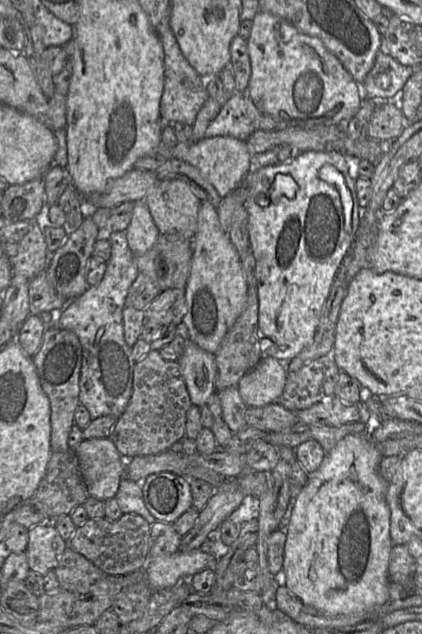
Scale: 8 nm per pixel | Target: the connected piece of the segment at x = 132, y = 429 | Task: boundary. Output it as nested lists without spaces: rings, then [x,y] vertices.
[[[151,349],[134,366],[130,401],[117,419],[109,440],[124,460],[168,451],[185,436],[186,415],[191,405],[178,361],[165,361],[159,351]]]

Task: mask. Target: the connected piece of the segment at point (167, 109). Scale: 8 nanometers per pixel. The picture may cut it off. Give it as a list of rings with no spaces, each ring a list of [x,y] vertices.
[[[171,1],[156,28],[164,53],[164,83],[159,103],[158,124],[161,124],[161,126],[169,126],[171,122],[181,122],[192,125],[198,111],[209,96],[203,85],[202,77],[191,67],[179,48],[175,35],[170,27],[170,16]]]

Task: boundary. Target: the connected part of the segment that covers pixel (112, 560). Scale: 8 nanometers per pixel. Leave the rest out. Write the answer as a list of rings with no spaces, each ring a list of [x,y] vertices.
[[[123,514],[117,521],[105,518],[86,520],[76,530],[68,547],[92,562],[105,575],[122,576],[143,570],[148,562],[151,546],[151,527],[136,514]]]

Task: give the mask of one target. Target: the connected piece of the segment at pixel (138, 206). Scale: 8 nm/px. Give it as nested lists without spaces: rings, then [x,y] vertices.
[[[144,200],[134,202],[131,220],[125,229],[128,247],[135,257],[145,254],[157,240],[156,228]]]

